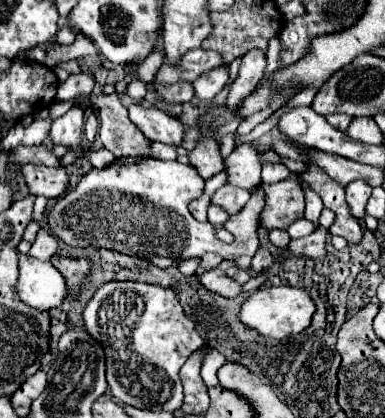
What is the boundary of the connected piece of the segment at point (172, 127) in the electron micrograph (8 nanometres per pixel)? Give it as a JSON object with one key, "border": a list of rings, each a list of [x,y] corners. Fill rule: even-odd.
{"border":[[[132,103],[128,107],[128,113],[130,121],[144,133],[148,141],[160,141],[178,147],[186,135],[186,127],[180,119],[170,117],[168,113],[156,107],[144,109],[140,107],[140,103]]]}

